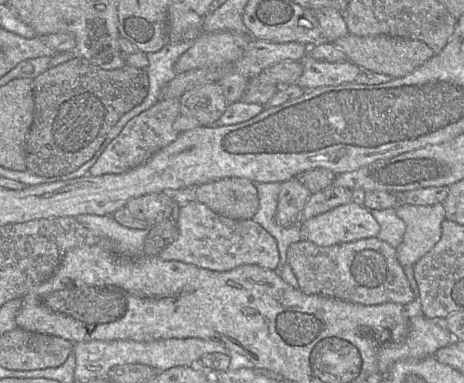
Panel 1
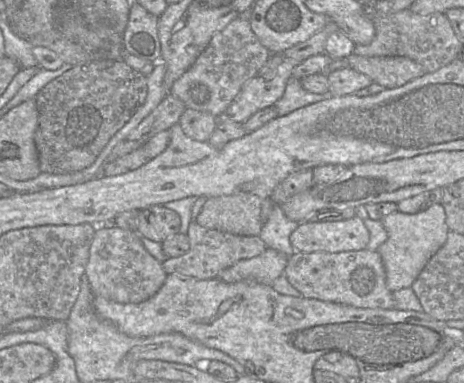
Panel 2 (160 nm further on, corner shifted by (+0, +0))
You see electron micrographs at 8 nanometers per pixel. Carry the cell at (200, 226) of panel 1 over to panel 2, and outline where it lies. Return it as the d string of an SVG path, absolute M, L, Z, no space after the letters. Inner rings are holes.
M192 220L187 231L189 250L178 257L167 258L161 265L166 275L181 274L198 280L217 278L218 274L242 259L250 259L263 253L267 246L259 236L240 236L208 229Z

